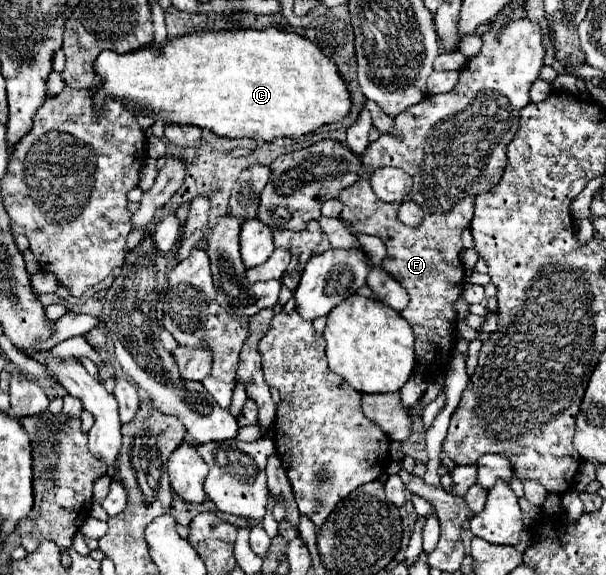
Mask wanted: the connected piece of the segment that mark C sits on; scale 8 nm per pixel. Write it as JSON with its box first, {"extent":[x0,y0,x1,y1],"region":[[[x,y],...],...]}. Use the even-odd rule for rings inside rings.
{"extent":[93,27,351,141],"region":[[[275,27],[265,29],[265,31],[255,31],[255,29],[231,29],[231,31],[213,31],[213,29],[203,29],[203,31],[193,31],[189,35],[177,37],[173,41],[167,41],[163,45],[163,49],[155,49],[155,47],[145,47],[145,51],[133,51],[129,55],[117,55],[113,51],[103,51],[95,63],[95,71],[99,73],[99,77],[103,79],[103,87],[95,89],[93,101],[97,111],[101,109],[105,97],[117,97],[121,99],[133,113],[145,113],[151,115],[153,119],[163,119],[165,123],[185,123],[185,125],[199,125],[201,129],[211,129],[215,135],[223,135],[223,137],[249,137],[249,139],[263,139],[263,141],[273,141],[277,137],[301,137],[305,133],[313,133],[315,129],[319,129],[321,125],[329,125],[329,123],[339,123],[343,121],[349,111],[351,111],[351,95],[349,89],[345,85],[345,79],[341,77],[339,67],[335,65],[335,61],[327,55],[323,55],[323,51],[319,49],[317,43],[309,41],[307,37],[299,35],[299,33],[287,33],[287,31],[279,31]]]}

